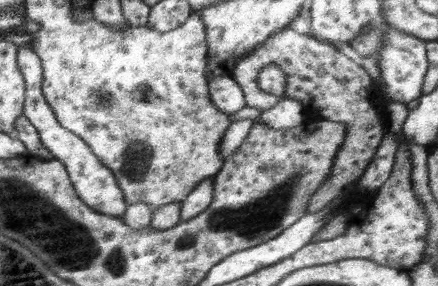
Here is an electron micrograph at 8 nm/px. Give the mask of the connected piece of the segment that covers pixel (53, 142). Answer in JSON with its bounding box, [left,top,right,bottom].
[17,45,128,217]

